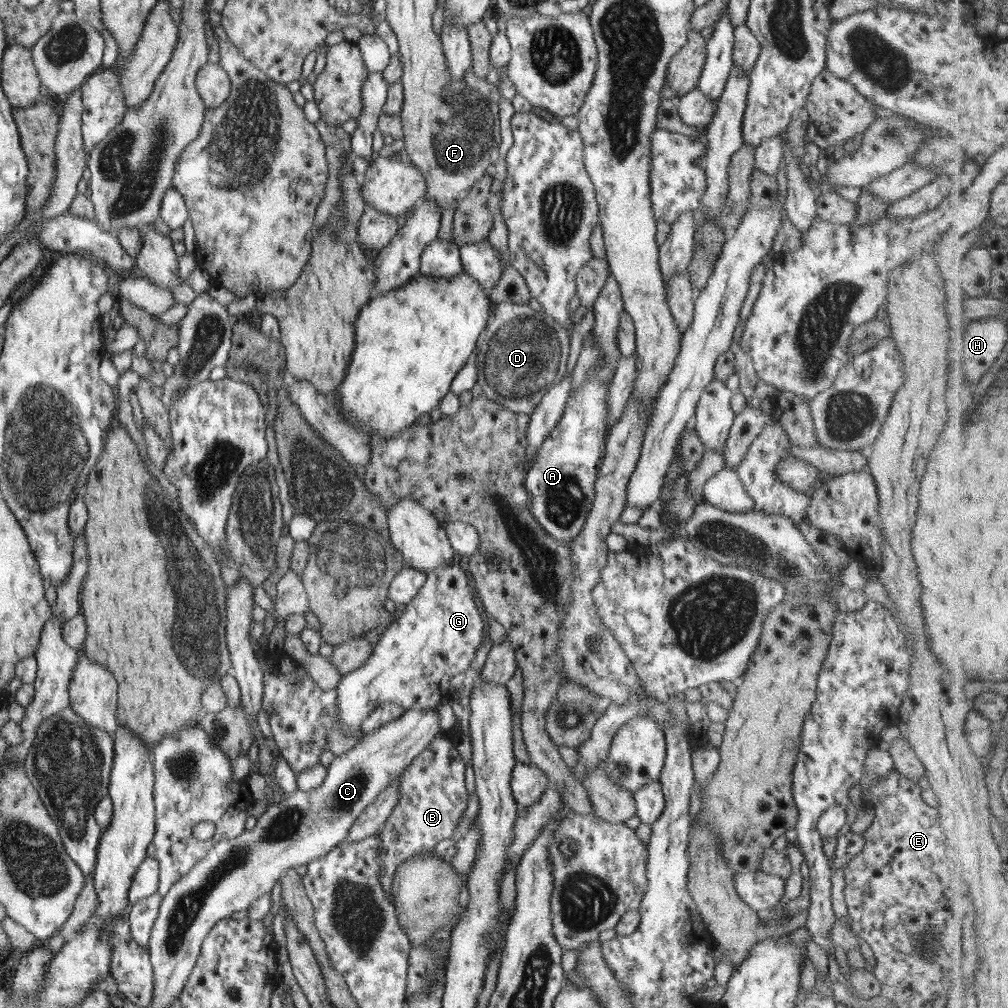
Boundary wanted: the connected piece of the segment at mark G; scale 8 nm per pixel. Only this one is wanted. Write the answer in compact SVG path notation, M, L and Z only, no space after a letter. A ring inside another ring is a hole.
M463 561L461 563L442 565L441 567L428 571L427 579L422 585L422 588L418 591L418 594L416 594L416 596L414 596L414 598L406 605L402 615L397 617L393 623L390 623L385 633L381 634L381 637L379 638L378 642L376 642L369 659L366 660L366 662L359 669L354 669L352 672L349 672L341 677L336 688L341 732L348 735L356 735L355 733L358 732L358 730L361 730L361 724L364 722L364 720L366 720L367 716L373 710L376 710L377 706L380 706L385 702L397 702L405 711L410 710L411 708L424 711L427 709L435 709L441 702L440 700L442 700L444 694L447 693L446 689L448 689L450 680L452 680L454 676L457 676L457 674L460 674L460 672L468 670L468 666L470 666L470 662L474 660L476 650L480 648L480 642L482 642L485 636L484 625L486 623L486 619L484 618L484 614L480 608L478 598L474 597L475 590L472 584L472 579L470 578L469 572L465 568L466 564Z

